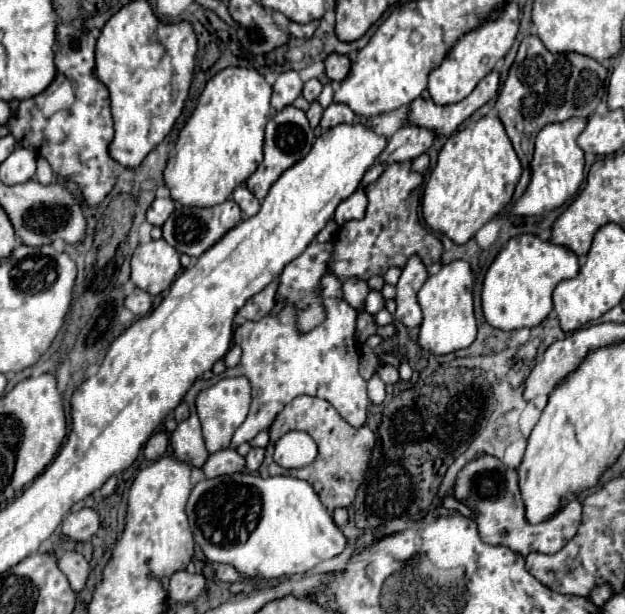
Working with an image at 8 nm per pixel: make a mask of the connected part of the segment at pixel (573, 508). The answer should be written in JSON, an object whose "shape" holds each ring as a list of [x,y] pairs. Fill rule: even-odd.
{"shape":[[[486,453],[474,457],[460,469],[454,483],[454,497],[472,509],[482,541],[490,545],[506,545],[520,555],[528,555],[530,551],[558,553],[576,535],[582,517],[582,505],[572,499],[550,519],[536,525],[528,523],[518,489],[518,471]]]}

